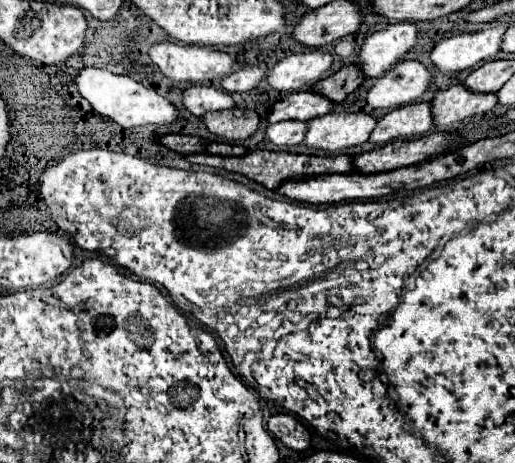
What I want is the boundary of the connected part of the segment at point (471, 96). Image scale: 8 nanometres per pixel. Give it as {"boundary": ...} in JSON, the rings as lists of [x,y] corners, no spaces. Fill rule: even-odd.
{"boundary":[[[455,84],[447,90],[439,90],[429,102],[435,126],[453,126],[469,122],[473,116],[489,112],[497,104],[495,94],[475,94]]]}

